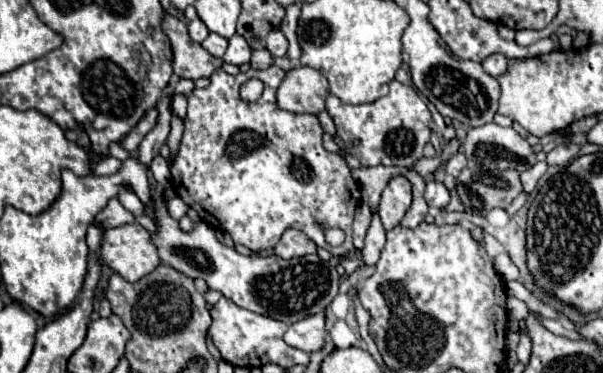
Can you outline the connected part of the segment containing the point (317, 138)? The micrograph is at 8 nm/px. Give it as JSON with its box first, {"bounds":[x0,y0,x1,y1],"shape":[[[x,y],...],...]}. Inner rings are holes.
{"bounds":[170,65,360,255],"shape":[[[270,65],[270,67],[264,69],[264,71],[246,69],[246,71],[238,73],[238,75],[228,75],[228,73],[224,73],[222,69],[216,69],[216,71],[210,75],[210,85],[208,85],[208,87],[204,87],[204,89],[194,89],[194,93],[188,97],[188,115],[186,115],[186,121],[184,121],[184,137],[182,137],[182,141],[180,141],[180,153],[178,153],[176,161],[174,161],[174,165],[170,167],[170,169],[172,169],[172,185],[174,185],[174,191],[176,191],[176,195],[178,195],[188,207],[192,207],[194,211],[198,211],[198,215],[202,217],[204,223],[208,223],[208,225],[214,227],[214,229],[220,229],[220,231],[230,233],[230,237],[234,239],[236,245],[244,245],[244,247],[248,247],[248,249],[252,249],[252,251],[272,249],[272,247],[278,243],[280,235],[282,235],[286,229],[294,227],[294,229],[304,231],[318,247],[328,249],[332,255],[344,255],[344,253],[348,253],[348,251],[354,249],[354,245],[352,245],[352,221],[354,221],[354,211],[356,211],[356,207],[358,207],[358,203],[360,203],[358,183],[354,181],[354,177],[352,177],[352,173],[350,173],[350,167],[346,165],[344,157],[342,157],[340,153],[328,153],[328,151],[324,149],[324,145],[322,145],[322,127],[320,127],[318,117],[314,117],[314,115],[298,115],[298,113],[290,113],[290,111],[280,111],[280,109],[278,109],[278,105],[276,105],[276,89],[278,89],[278,83],[282,81],[282,75],[284,75],[284,71],[282,71],[280,67],[276,67],[276,65]],[[252,77],[256,77],[256,79],[260,79],[260,81],[264,83],[264,93],[262,93],[262,97],[260,97],[256,103],[244,103],[244,101],[240,99],[240,93],[238,93],[238,91],[240,91],[240,85],[242,85],[246,79],[252,79]],[[320,223],[324,223],[326,227],[338,227],[338,229],[342,229],[342,231],[346,233],[344,245],[340,245],[340,247],[330,247],[330,245],[326,243],[326,239],[324,239],[324,231],[322,231]]]}

